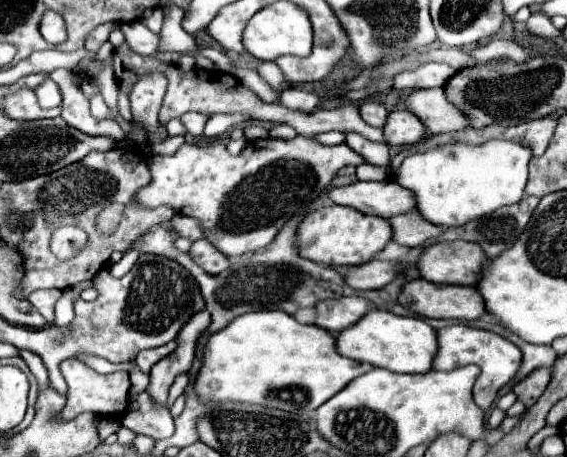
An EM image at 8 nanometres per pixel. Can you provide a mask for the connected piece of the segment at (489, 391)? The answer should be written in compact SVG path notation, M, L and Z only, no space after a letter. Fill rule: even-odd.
M451 325L451 327L437 331L437 341L439 341L439 353L435 357L433 369L453 371L455 367L463 367L469 363L475 363L481 367L481 375L473 387L473 397L475 397L475 403L483 411L487 411L491 407L499 389L503 385L507 385L521 367L521 349L517 345L513 345L509 339L505 339L497 333L491 333L491 331L473 329L467 325Z

